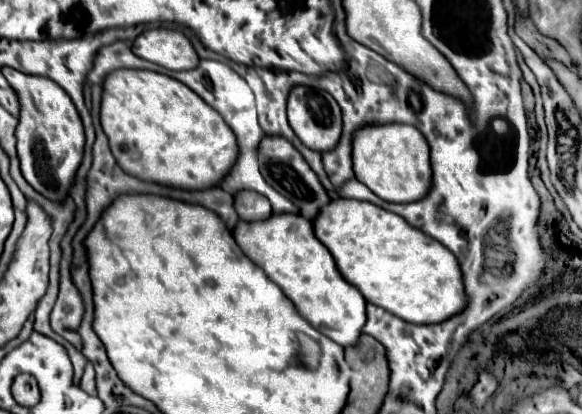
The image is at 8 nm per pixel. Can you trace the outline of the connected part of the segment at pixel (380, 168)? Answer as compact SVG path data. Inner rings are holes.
M406 123L364 125L352 135L354 175L372 193L390 203L410 203L426 195L430 187L430 155L422 133Z

